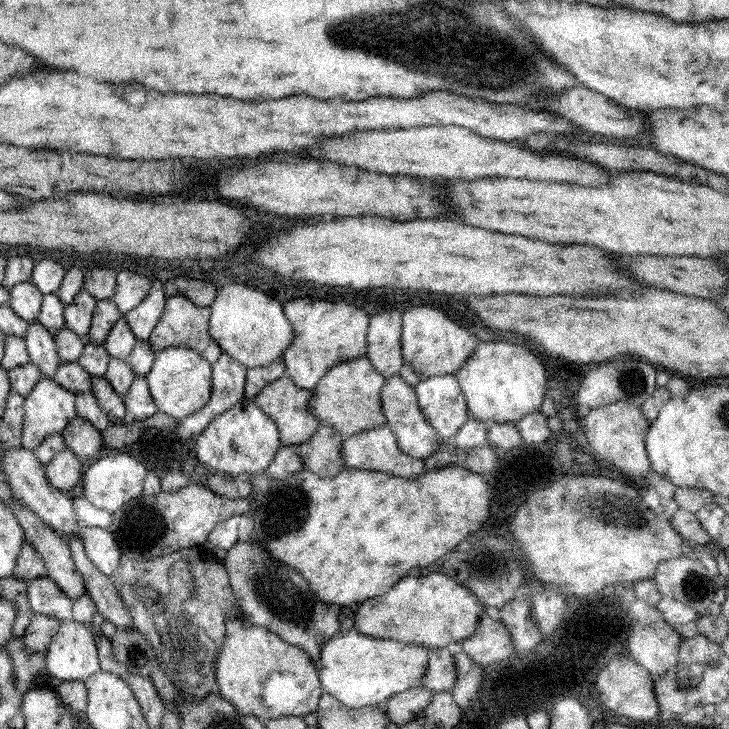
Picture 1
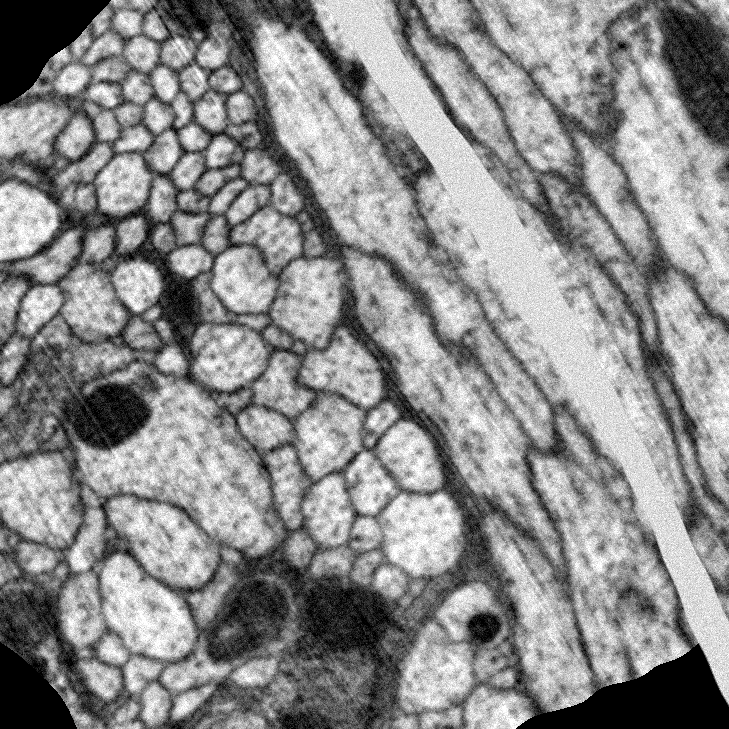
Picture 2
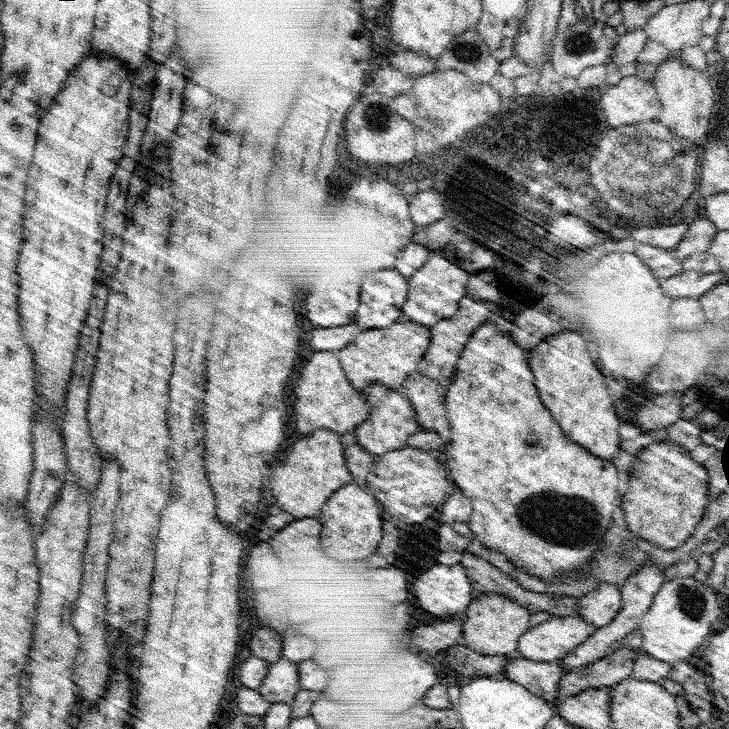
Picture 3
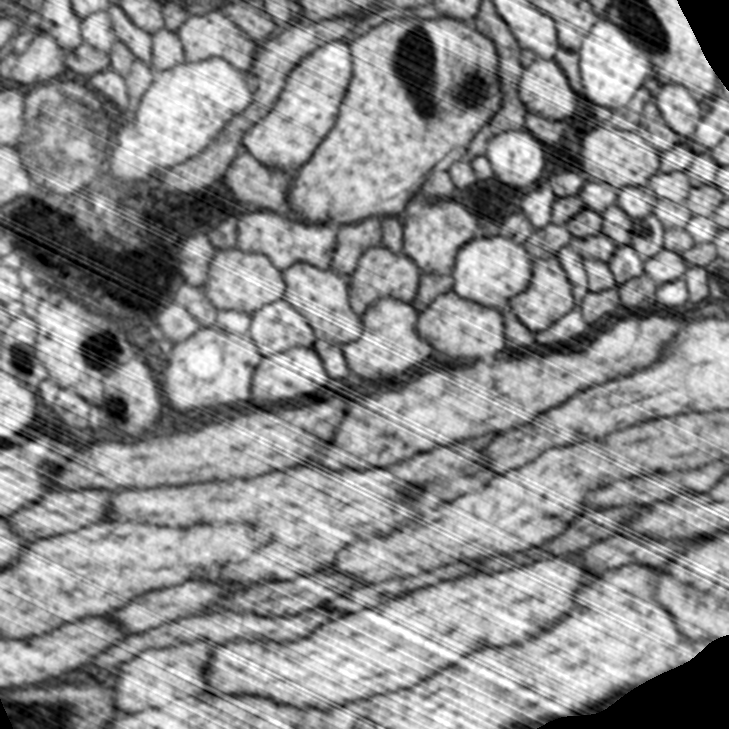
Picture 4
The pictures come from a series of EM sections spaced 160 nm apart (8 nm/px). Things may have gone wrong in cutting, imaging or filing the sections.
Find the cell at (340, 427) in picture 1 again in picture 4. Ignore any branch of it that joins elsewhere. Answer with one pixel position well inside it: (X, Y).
(321, 294)

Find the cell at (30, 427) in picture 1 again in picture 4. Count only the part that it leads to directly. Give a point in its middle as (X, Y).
(623, 159)

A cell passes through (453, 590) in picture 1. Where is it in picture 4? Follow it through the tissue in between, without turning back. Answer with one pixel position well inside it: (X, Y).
(286, 137)

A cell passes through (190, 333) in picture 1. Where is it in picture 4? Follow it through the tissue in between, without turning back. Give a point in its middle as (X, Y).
(550, 296)

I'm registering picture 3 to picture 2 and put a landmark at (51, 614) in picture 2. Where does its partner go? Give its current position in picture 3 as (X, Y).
(710, 387)

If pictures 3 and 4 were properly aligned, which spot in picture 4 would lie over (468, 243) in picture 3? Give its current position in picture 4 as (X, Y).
(194, 278)

